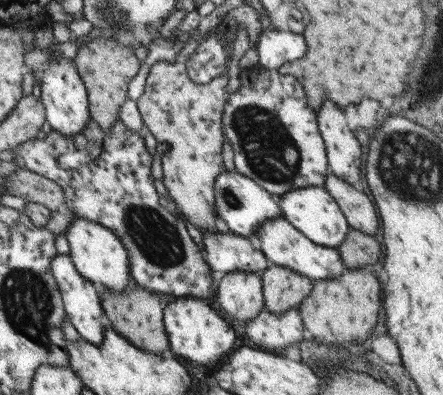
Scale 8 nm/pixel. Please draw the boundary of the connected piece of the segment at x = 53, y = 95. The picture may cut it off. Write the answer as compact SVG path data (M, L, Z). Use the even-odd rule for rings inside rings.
M33 39L33 47L24 51L23 61L25 71L31 70L33 78L41 82L39 101L43 104L44 120L49 123L53 131L73 137L83 131L83 127L89 121L89 108L87 108L87 96L82 82L71 59L62 58L59 55L52 55L52 46L57 45L54 40L47 48L40 49Z

